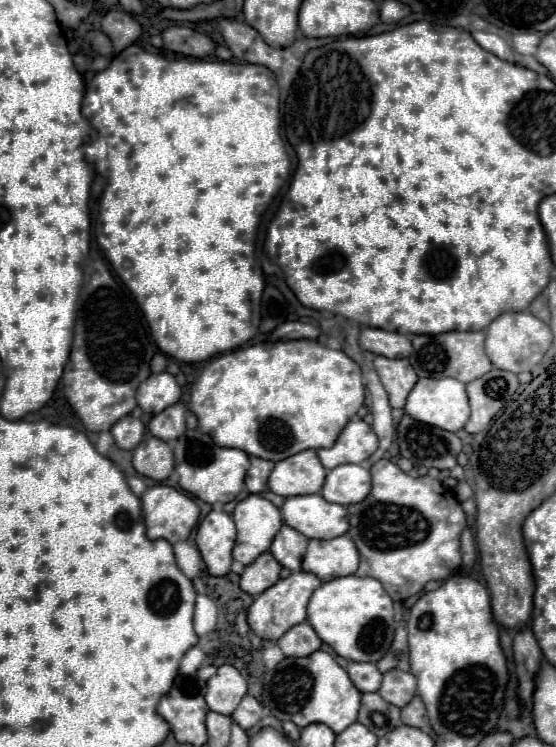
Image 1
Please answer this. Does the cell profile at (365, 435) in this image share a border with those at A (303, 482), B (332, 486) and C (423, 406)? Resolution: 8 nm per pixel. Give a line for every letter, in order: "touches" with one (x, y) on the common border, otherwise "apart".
A: touches (319, 461)
B: touches (346, 463)
C: apart

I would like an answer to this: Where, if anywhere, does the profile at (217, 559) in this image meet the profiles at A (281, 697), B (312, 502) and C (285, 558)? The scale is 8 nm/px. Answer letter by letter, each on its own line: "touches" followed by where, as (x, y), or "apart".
A: apart
B: apart
C: apart

